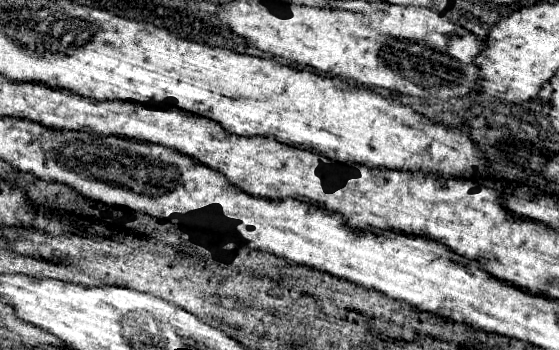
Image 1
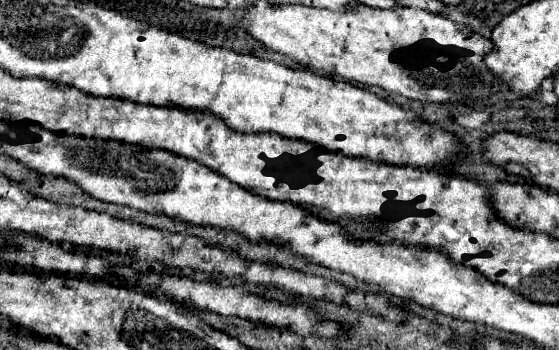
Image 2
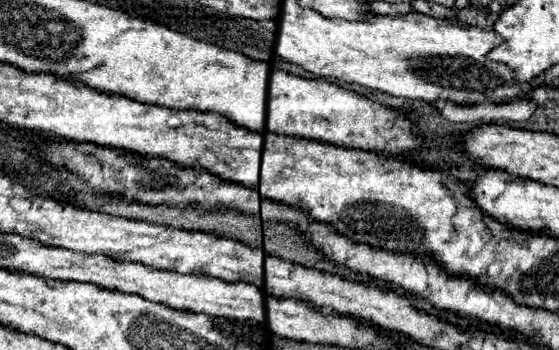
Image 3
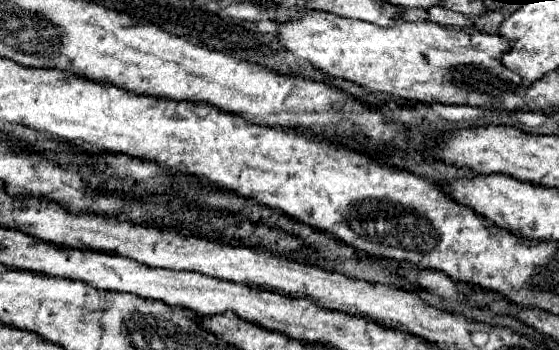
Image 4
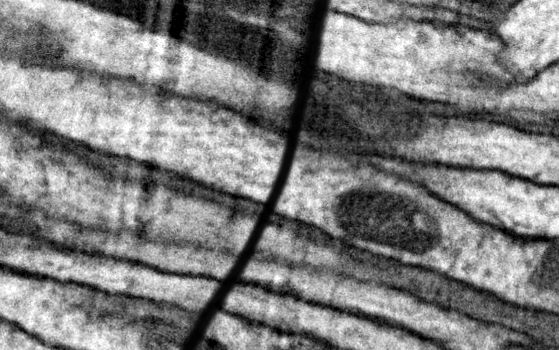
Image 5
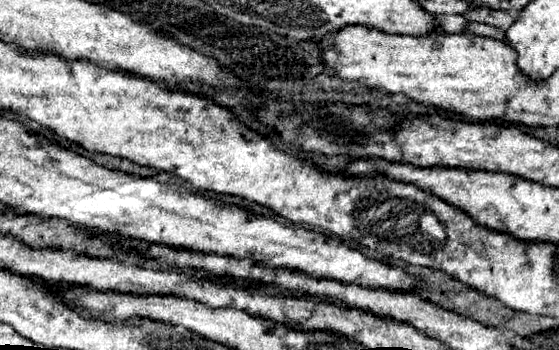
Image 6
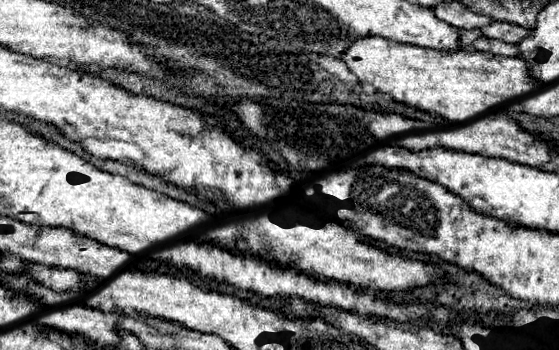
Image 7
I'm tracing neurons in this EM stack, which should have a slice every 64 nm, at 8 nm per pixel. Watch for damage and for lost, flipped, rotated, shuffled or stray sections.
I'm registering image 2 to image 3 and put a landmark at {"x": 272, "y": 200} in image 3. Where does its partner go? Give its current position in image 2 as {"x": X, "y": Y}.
{"x": 276, "y": 203}

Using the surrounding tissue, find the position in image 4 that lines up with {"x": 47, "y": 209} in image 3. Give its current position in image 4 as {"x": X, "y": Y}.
{"x": 47, "y": 205}

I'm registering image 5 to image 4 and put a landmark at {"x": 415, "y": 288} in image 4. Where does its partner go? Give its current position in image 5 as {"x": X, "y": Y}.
{"x": 408, "y": 285}

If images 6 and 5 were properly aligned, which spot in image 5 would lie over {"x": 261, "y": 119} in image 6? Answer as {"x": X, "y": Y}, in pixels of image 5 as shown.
{"x": 278, "y": 124}

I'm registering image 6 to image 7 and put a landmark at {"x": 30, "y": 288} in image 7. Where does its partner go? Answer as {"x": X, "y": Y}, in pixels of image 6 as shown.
{"x": 22, "y": 276}

